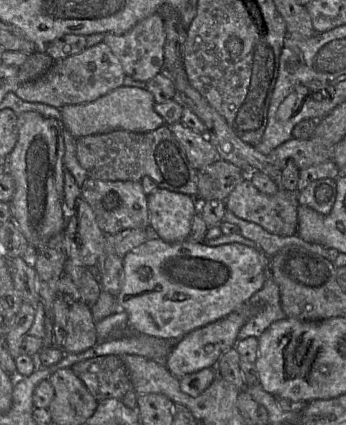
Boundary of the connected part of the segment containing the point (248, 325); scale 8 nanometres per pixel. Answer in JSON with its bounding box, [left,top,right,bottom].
[234,276,286,340]

